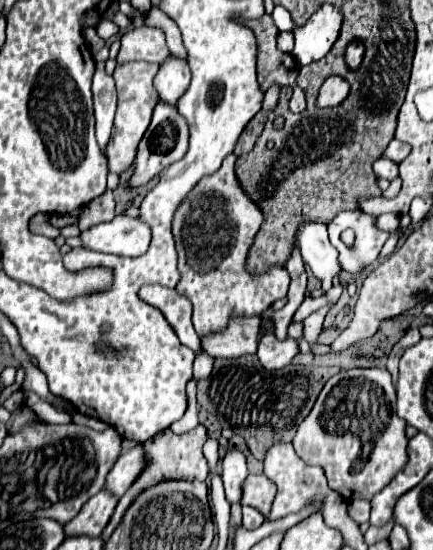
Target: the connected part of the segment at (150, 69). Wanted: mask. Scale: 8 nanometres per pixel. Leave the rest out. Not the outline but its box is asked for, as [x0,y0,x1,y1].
[107,61,159,175]

